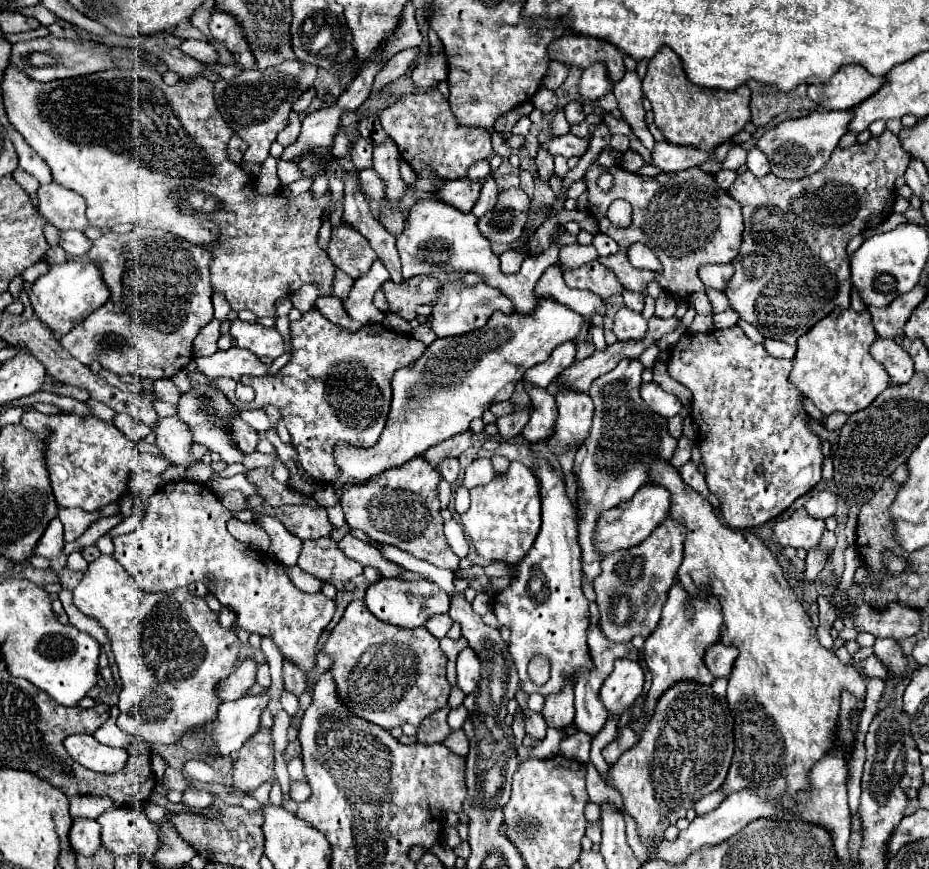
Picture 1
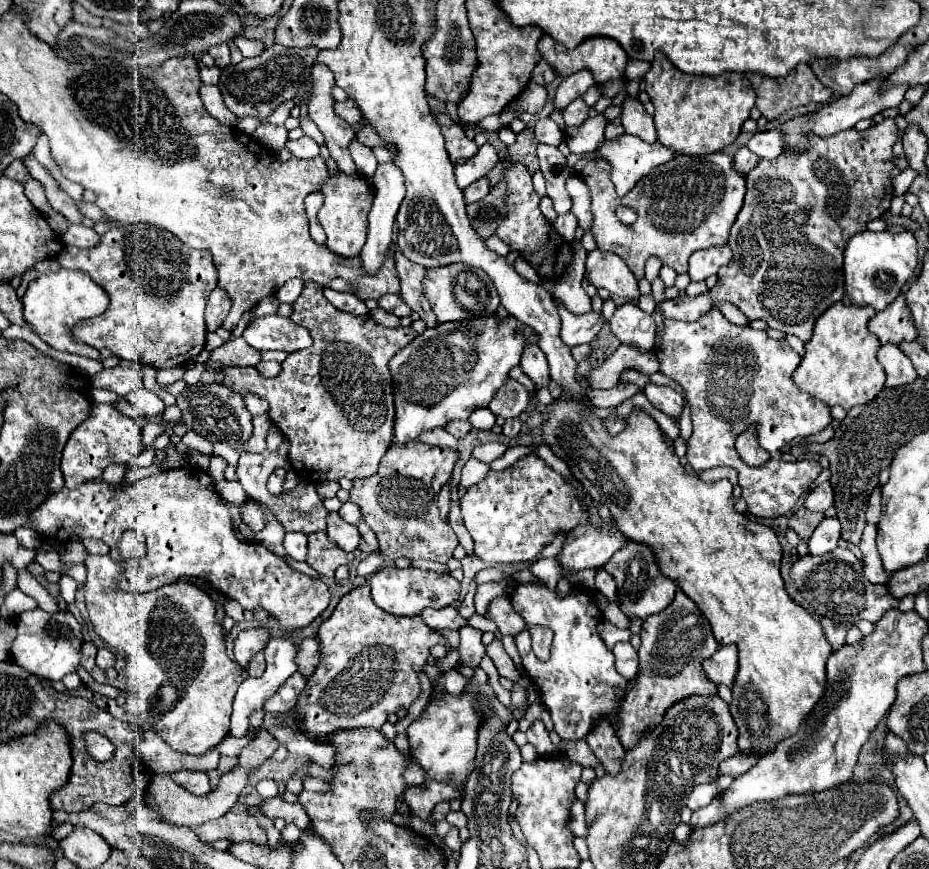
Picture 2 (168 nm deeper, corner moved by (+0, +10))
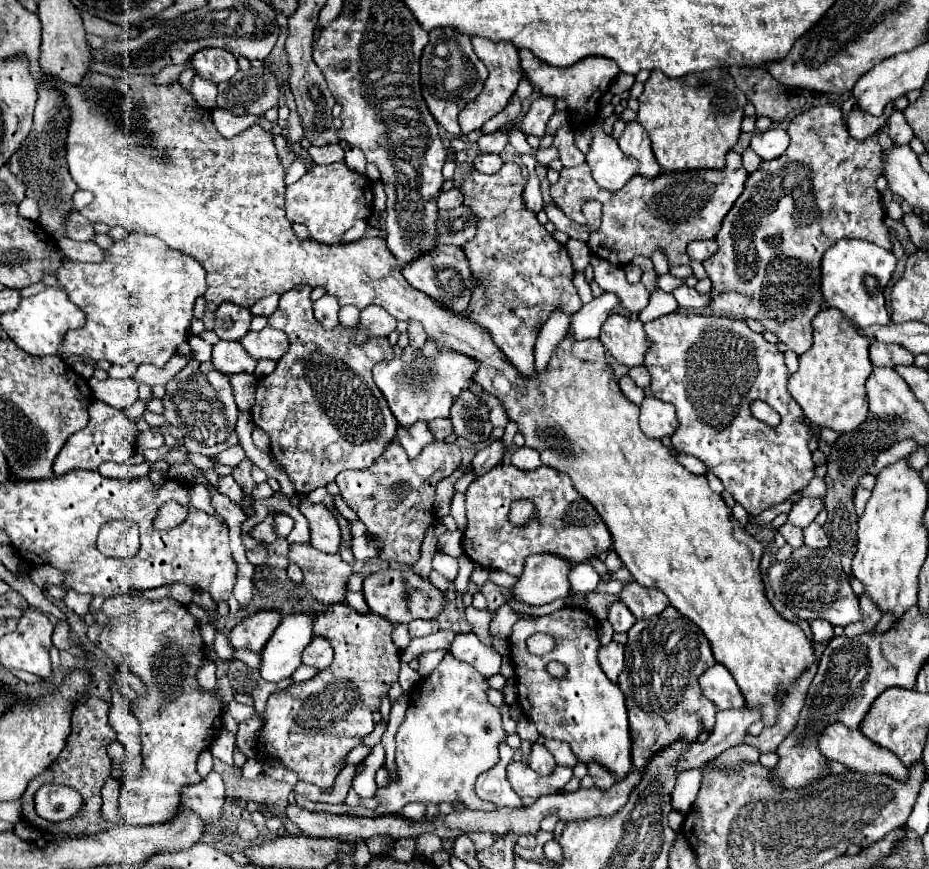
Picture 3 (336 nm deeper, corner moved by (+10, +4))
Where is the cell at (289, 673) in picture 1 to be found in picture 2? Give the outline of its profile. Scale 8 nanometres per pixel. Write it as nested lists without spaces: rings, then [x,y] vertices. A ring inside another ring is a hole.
[[[304,639],[302,645],[300,645],[300,651],[298,651],[298,657],[296,657],[296,663],[298,663],[298,671],[304,675],[304,677],[310,677],[316,667],[318,667],[318,661],[320,661],[320,643],[318,639]]]

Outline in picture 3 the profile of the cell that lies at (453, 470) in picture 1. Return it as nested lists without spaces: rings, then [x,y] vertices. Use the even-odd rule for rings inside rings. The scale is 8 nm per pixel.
[[[418,423],[418,425],[412,425],[412,429],[398,429],[396,441],[406,449],[410,457],[416,457],[426,445],[434,443],[436,439],[430,433],[426,423]]]

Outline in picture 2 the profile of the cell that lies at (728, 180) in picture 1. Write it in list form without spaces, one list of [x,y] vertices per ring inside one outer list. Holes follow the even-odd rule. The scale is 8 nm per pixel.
[[[742,147],[742,149],[738,149],[738,153],[734,155],[734,167],[738,169],[738,171],[742,171],[744,175],[752,169],[752,167],[756,167],[758,165],[758,155],[754,155],[748,147]]]

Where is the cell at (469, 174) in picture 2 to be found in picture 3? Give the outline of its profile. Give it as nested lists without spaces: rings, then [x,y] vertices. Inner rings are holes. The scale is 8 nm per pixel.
[[[492,153],[492,155],[478,155],[476,159],[474,159],[474,163],[472,163],[472,167],[476,169],[476,171],[480,171],[480,173],[496,173],[500,167],[502,167],[502,159],[500,159],[500,155],[496,155],[496,153]]]

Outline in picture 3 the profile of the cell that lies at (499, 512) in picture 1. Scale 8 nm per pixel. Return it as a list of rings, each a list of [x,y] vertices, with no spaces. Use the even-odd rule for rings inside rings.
[[[500,463],[494,469],[490,469],[488,473],[478,475],[466,489],[466,519],[468,519],[468,525],[462,531],[464,553],[484,569],[498,569],[498,571],[506,571],[516,577],[522,575],[526,557],[534,555],[534,553],[554,553],[568,561],[582,563],[586,559],[590,559],[592,555],[606,553],[612,547],[612,537],[610,537],[604,521],[600,519],[598,511],[574,489],[568,475],[564,475],[556,469],[548,469],[546,465],[540,465],[534,471],[520,471],[514,465]],[[522,499],[534,503],[536,513],[530,519],[530,523],[514,525],[508,519],[510,507],[514,501],[522,501]]]

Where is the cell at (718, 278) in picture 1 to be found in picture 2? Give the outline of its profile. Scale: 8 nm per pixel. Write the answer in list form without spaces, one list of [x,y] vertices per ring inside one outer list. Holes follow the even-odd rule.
[[[728,245],[700,249],[690,257],[688,275],[692,281],[704,281],[710,275],[716,275],[722,265],[728,265],[732,259],[732,251]]]

